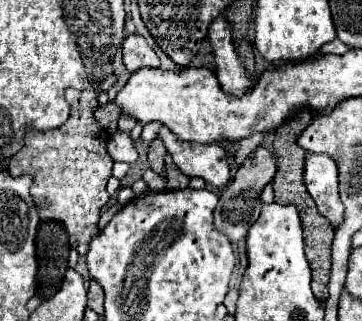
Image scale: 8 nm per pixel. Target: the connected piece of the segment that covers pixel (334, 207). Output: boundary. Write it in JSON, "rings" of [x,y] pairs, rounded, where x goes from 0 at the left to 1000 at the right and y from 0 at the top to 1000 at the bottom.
{"rings":[[[903,480],[843,486],[843,579],[881,660],[920,710],[948,698],[948,636],[931,592],[931,511]]]}

